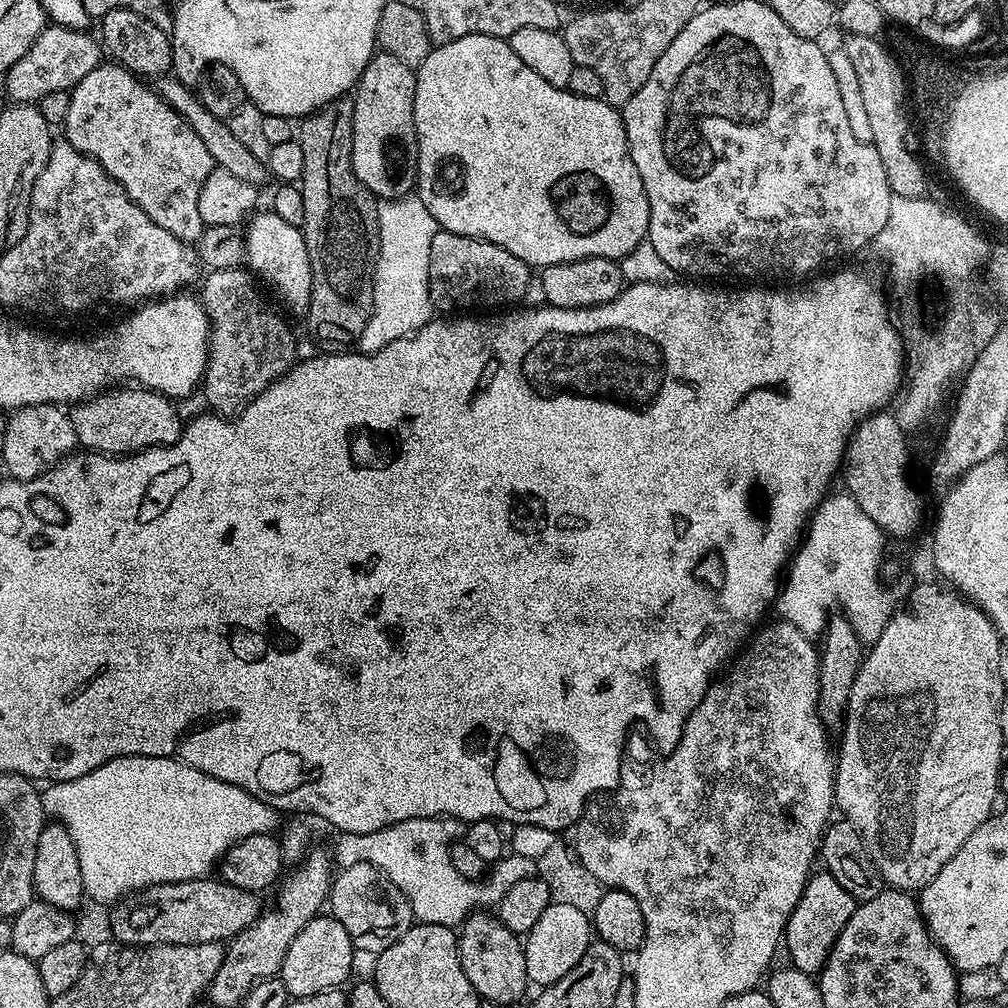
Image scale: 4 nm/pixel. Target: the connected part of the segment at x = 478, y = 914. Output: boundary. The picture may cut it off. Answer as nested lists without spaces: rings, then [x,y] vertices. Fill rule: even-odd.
[[[488,910],[473,911],[459,925],[458,954],[462,962],[462,970],[466,970],[466,978],[470,978],[470,986],[480,995],[481,1000],[489,1000],[498,1006],[516,1004],[530,988],[526,974],[526,954],[521,937],[511,932],[500,921],[499,915],[492,916]]]

